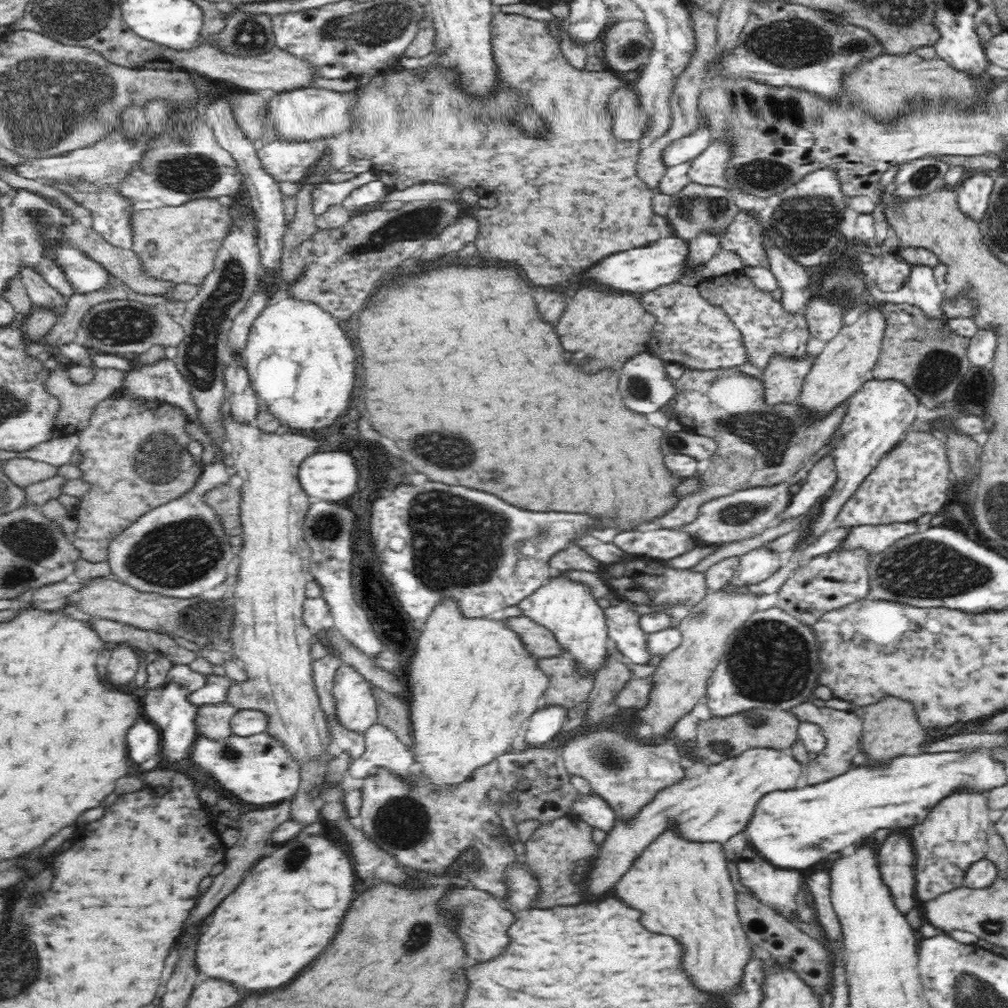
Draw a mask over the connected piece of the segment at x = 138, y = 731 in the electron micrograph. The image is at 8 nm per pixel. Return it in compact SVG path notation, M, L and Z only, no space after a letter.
M140 720L128 730L128 756L132 762L140 765L150 758L160 755L159 730L152 722Z

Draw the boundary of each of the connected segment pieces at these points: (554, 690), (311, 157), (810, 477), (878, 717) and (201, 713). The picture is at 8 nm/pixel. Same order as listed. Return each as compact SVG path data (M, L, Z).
M563 654L541 659L539 667L549 676L549 686L544 694L546 708L560 706L570 710L589 700L595 685L594 678L576 677L576 665L570 656Z
M279 139L257 150L260 163L277 183L302 183L308 170L324 154L329 154L324 139L282 142Z
M829 453L815 461L804 480L804 485L800 488L799 493L791 498L789 506L777 519L777 524L789 518L796 519L802 514L809 514L812 506L820 504L822 498L830 494L836 481L835 458Z
M888 696L874 704L855 707L854 712L863 720L861 752L866 753L867 758L872 759L875 764L883 760L890 760L892 756L904 756L904 754L918 751L918 748L926 742L928 730L922 728L920 722L916 720L916 712L910 702Z
M227 701L200 705L194 718L197 732L210 738L231 736L233 732L230 728L230 721L237 712L238 709Z

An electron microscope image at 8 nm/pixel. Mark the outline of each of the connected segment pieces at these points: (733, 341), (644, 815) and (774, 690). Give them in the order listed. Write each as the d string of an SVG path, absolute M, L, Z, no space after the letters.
M696 282L669 283L640 298L642 304L646 303L646 311L652 312L655 318L648 344L650 352L660 355L662 360L690 369L729 369L748 362L748 353L738 328L721 306L710 304L701 297Z
M752 748L740 756L728 757L714 765L706 761L689 763L684 780L678 780L678 784L673 784L672 787L662 788L662 792L657 792L658 796L642 807L628 822L616 821L612 824L605 840L598 846L598 854L591 865L594 868L590 870L586 880L586 892L590 894L590 898L596 900L600 900L602 896L610 896L614 884L622 878L622 872L626 872L626 868L634 864L634 858L639 857L647 849L646 846L668 828L668 824L674 824L676 832L687 841L723 845L734 834L742 832L742 828L746 828L746 824L750 822L750 812L755 811L755 806L763 796L769 792L796 788L800 774L802 765L789 752L772 748Z
M777 606L756 611L738 630L729 635L727 649L708 679L706 704L711 715L720 718L754 709L788 711L814 696L814 690L819 686L820 671L818 643L810 626Z

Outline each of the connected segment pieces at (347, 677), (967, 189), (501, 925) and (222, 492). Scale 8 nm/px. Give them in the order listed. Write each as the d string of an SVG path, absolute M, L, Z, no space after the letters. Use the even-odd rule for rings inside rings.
M342 664L338 667L335 672L333 697L336 701L336 721L346 729L363 735L373 724L378 723L377 700L370 683L352 666Z
M979 173L962 181L954 188L961 211L979 223L987 211L994 185L992 174Z
M454 888L446 900L442 900L442 908L450 912L450 916L458 916L458 936L462 936L468 956L472 956L478 962L492 960L492 956L498 956L508 946L508 928L514 924L514 914L504 910L503 901L491 894L480 892L476 888Z
M228 484L217 486L204 496L204 499L210 504L218 519L221 520L222 527L228 536L242 535L242 526L240 520L240 502L241 492L232 488Z

